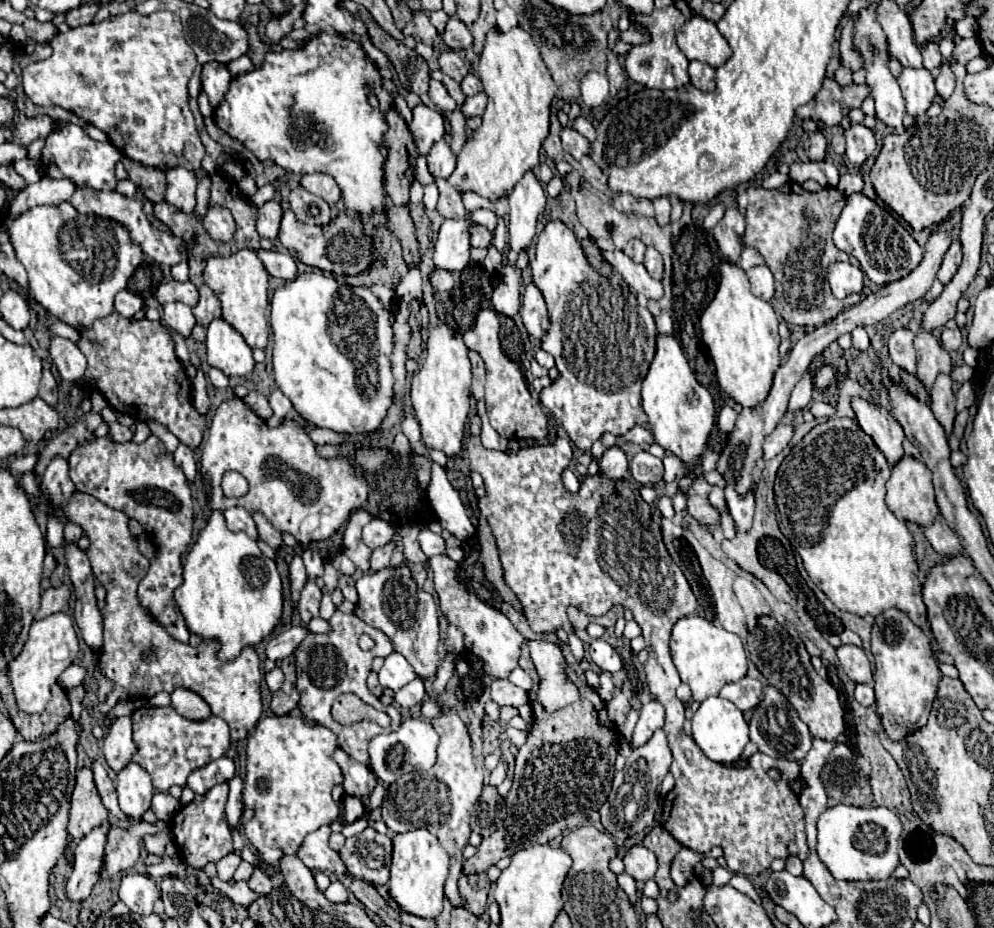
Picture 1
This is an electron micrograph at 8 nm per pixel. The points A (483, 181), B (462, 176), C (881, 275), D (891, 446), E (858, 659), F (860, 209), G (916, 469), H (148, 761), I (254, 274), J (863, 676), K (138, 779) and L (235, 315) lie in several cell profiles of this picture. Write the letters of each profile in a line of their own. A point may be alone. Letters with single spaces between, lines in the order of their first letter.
A B
C F
D
E J
G
H
I L
K

